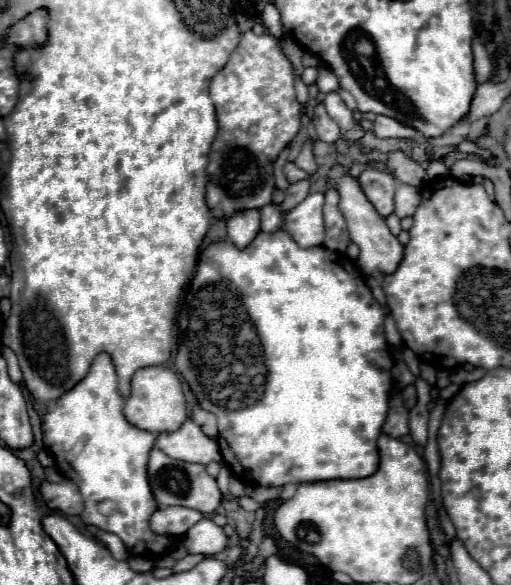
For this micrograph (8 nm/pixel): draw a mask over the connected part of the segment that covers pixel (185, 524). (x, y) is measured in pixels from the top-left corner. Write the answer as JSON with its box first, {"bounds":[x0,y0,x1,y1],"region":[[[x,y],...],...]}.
{"bounds":[150,506,204,536],"region":[[[176,506],[176,508],[160,508],[152,514],[150,526],[154,532],[158,534],[174,534],[174,536],[182,536],[188,532],[188,528],[192,528],[196,522],[200,522],[204,518],[202,512],[192,510],[192,508],[184,508],[184,506]]]}

